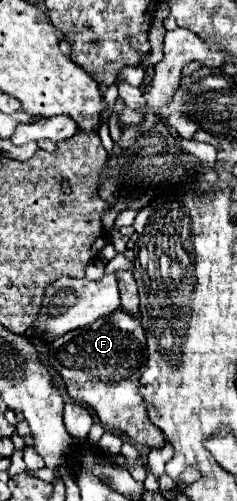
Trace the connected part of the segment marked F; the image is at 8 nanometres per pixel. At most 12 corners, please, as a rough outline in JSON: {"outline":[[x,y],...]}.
{"outline":[[124,308],[52,340],[68,394],[162,448],[140,396],[148,352]]}

